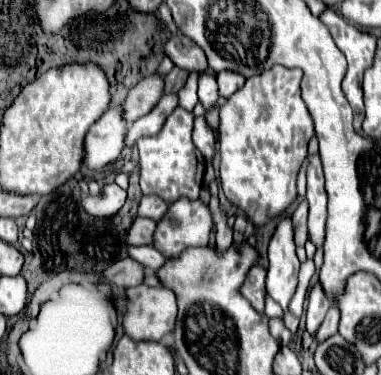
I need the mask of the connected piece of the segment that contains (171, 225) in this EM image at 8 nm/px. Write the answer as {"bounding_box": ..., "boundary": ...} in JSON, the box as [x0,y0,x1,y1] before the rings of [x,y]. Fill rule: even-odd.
{"bounding_box":[155,198,213,260],"boundary":[[[179,198],[169,206],[169,214],[157,222],[155,248],[171,260],[189,246],[207,246],[211,230],[213,218],[207,204]]]}

